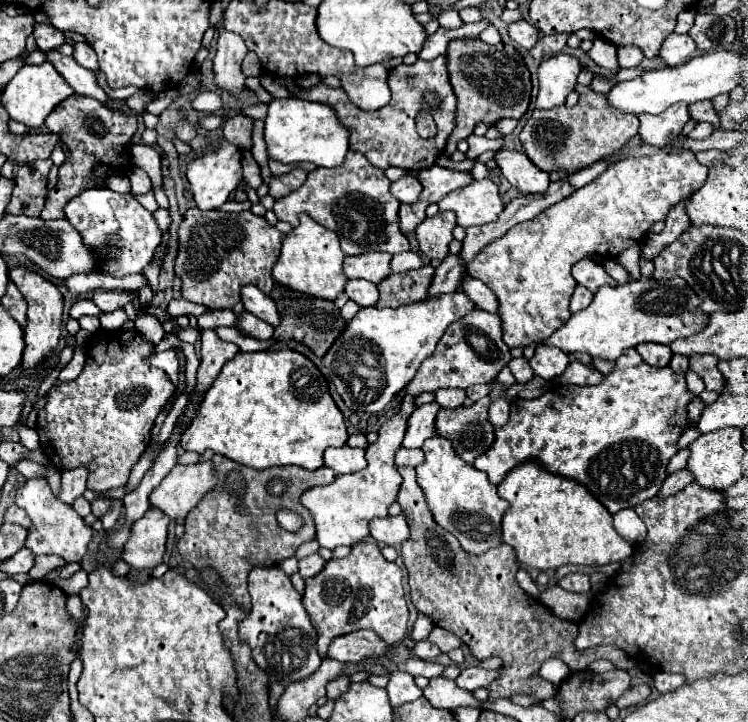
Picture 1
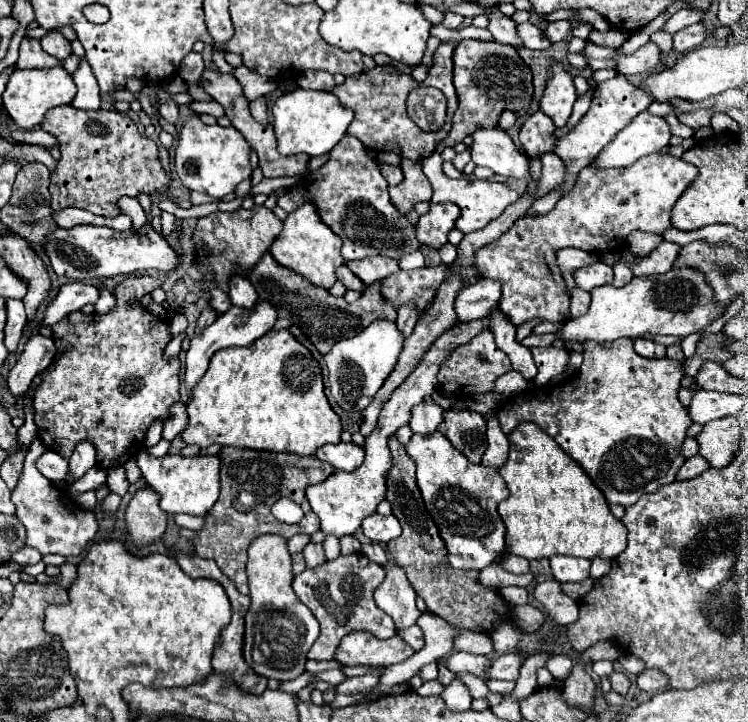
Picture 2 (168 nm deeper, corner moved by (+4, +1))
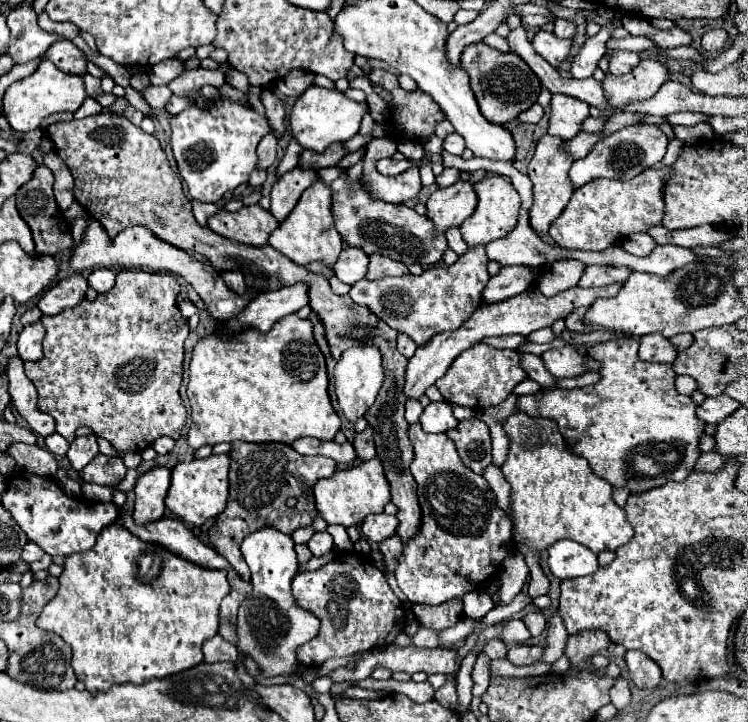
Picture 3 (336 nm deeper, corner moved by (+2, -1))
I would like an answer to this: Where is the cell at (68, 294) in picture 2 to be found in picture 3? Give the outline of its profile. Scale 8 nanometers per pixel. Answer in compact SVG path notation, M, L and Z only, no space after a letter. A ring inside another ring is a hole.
M71 275L63 281L59 281L53 289L49 289L37 307L43 311L43 315L57 315L63 309L75 307L75 303L81 303L85 299L87 291L87 279L83 275Z

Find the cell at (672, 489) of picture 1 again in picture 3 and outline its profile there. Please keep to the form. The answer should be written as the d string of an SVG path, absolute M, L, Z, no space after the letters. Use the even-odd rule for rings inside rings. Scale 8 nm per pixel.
M713 451L709 453L701 453L697 463L695 463L695 471L717 471L719 467L723 467L729 461L729 457L721 457Z

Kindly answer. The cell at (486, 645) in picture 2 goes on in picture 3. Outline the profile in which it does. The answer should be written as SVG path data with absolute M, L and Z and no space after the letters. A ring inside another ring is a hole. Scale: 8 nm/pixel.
M491 639L491 641L485 643L483 653L485 653L489 659L501 659L501 657L507 655L507 645L505 645L503 641L499 641L499 639Z

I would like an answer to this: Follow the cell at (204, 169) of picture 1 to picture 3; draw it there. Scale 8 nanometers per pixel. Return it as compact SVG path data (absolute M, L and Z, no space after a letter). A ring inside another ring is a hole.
M215 101L209 109L199 109L197 105L173 115L171 119L171 147L173 147L173 155L177 161L177 169L179 175L183 177L183 181L187 183L189 195L197 201L207 201L207 203L217 203L225 193L233 191L235 187L243 185L249 181L251 171L257 165L257 143L261 141L261 137L269 131L267 119L263 115L259 115L257 111L237 105L237 103L229 103L229 101Z

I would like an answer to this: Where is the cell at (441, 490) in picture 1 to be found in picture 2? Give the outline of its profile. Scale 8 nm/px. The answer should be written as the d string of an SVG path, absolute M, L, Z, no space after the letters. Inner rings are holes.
M439 431L433 435L413 435L407 443L407 453L417 463L417 485L421 489L425 507L439 527L439 535L447 549L447 565L453 569L483 569L499 559L505 551L505 525L497 513L497 505L509 497L503 477L497 469L469 463Z

